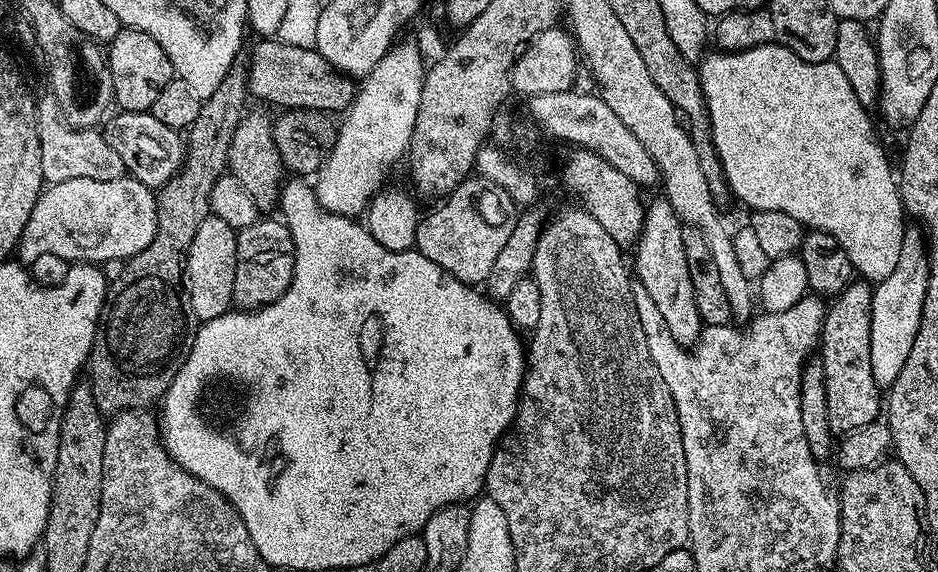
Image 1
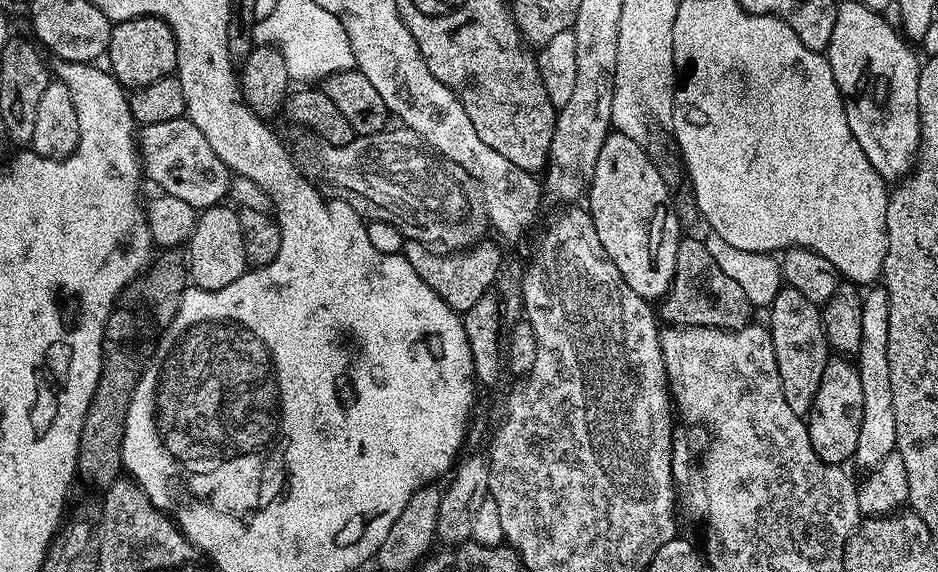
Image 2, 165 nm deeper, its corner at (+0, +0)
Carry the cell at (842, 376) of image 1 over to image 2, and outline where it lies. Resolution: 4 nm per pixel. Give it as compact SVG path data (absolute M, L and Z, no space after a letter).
M830 358L826 362L822 386L818 386L818 394L814 394L806 423L810 446L814 446L814 454L818 454L822 462L844 466L855 457L858 434L862 431L862 378L858 378L858 368L851 359Z

